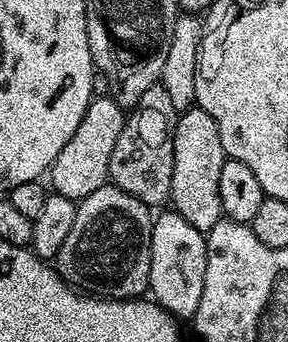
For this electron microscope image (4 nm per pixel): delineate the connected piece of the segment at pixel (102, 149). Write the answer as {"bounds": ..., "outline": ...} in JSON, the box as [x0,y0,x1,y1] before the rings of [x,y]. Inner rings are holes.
{"bounds":[49,95,125,202],"outline":[[[102,95],[92,99],[81,118],[81,126],[77,126],[73,138],[65,142],[61,154],[57,154],[49,169],[50,187],[58,195],[76,202],[93,194],[93,190],[101,190],[101,186],[108,183],[109,157],[113,155],[113,146],[117,146],[117,138],[123,129],[125,110],[110,95]]]}

